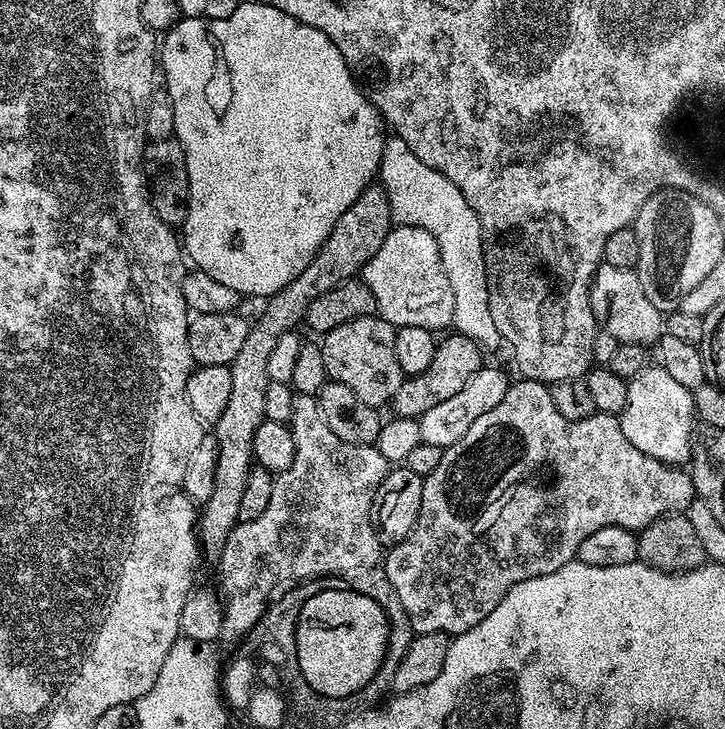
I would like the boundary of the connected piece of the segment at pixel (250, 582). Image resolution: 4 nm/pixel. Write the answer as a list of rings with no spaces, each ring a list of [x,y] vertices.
[[[297,395],[293,399],[290,427],[296,443],[290,470],[275,477],[274,494],[270,494],[266,510],[253,520],[240,520],[220,551],[218,567],[220,584],[224,587],[224,624],[220,627],[220,634],[225,641],[236,642],[247,636],[277,594],[321,576],[350,578],[359,572],[371,572],[382,560],[382,545],[374,523],[374,505],[378,486],[390,471],[389,460],[382,458],[380,451],[371,444],[342,442],[342,438],[330,430],[326,418],[322,418],[316,396]]]

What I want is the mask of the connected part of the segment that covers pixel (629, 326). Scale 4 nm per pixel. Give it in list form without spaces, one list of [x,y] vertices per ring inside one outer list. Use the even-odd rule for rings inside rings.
[[[601,263],[592,278],[589,288],[590,306],[596,317],[603,317],[604,300],[608,300],[608,324],[606,330],[614,334],[621,344],[638,344],[641,346],[655,345],[656,341],[666,332],[666,320],[662,313],[646,298],[642,291],[642,282],[638,282],[635,271],[631,268],[619,268]]]

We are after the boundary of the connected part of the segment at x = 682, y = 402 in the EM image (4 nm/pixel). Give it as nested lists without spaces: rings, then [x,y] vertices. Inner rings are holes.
[[[649,366],[628,381],[625,408],[618,415],[622,434],[642,454],[658,458],[663,464],[684,466],[692,459],[694,431],[692,420],[697,419],[696,403],[692,400],[693,389],[680,385],[670,378],[666,370],[658,366]]]

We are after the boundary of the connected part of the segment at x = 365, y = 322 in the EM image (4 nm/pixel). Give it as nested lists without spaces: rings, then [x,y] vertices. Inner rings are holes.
[[[379,314],[366,318],[354,318],[354,322],[342,322],[334,330],[323,333],[319,341],[322,362],[326,362],[329,377],[342,386],[350,386],[362,402],[371,408],[383,409],[398,394],[398,386],[406,378],[402,366],[398,366],[398,354],[394,351],[396,329]]]

